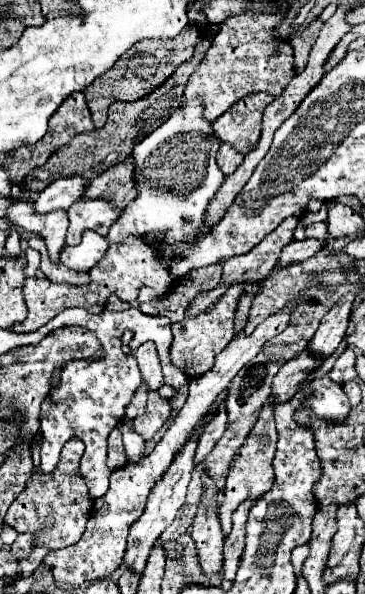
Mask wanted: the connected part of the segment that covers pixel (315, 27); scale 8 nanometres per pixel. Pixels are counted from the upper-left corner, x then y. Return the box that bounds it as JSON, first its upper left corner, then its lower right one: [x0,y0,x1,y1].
[289,18,323,72]

